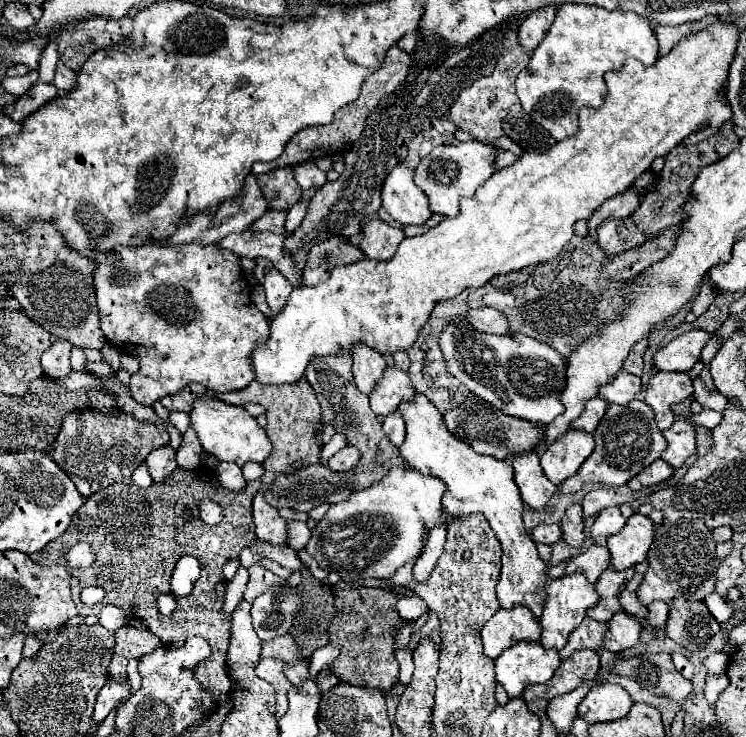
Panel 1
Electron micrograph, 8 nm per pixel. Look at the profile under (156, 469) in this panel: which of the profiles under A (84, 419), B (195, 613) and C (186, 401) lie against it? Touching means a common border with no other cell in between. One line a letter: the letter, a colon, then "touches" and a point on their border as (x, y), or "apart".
A: touches (153, 449)
B: touches (165, 477)
C: apart

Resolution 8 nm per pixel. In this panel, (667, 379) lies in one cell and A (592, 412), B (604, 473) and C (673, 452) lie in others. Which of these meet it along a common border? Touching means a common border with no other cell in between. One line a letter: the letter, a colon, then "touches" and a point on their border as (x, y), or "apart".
A: apart
B: touches (653, 415)
C: touches (670, 426)

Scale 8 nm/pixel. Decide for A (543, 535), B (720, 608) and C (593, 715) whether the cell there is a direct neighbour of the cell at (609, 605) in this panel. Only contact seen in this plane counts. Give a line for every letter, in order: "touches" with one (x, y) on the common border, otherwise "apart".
A: apart
B: apart
C: apart

